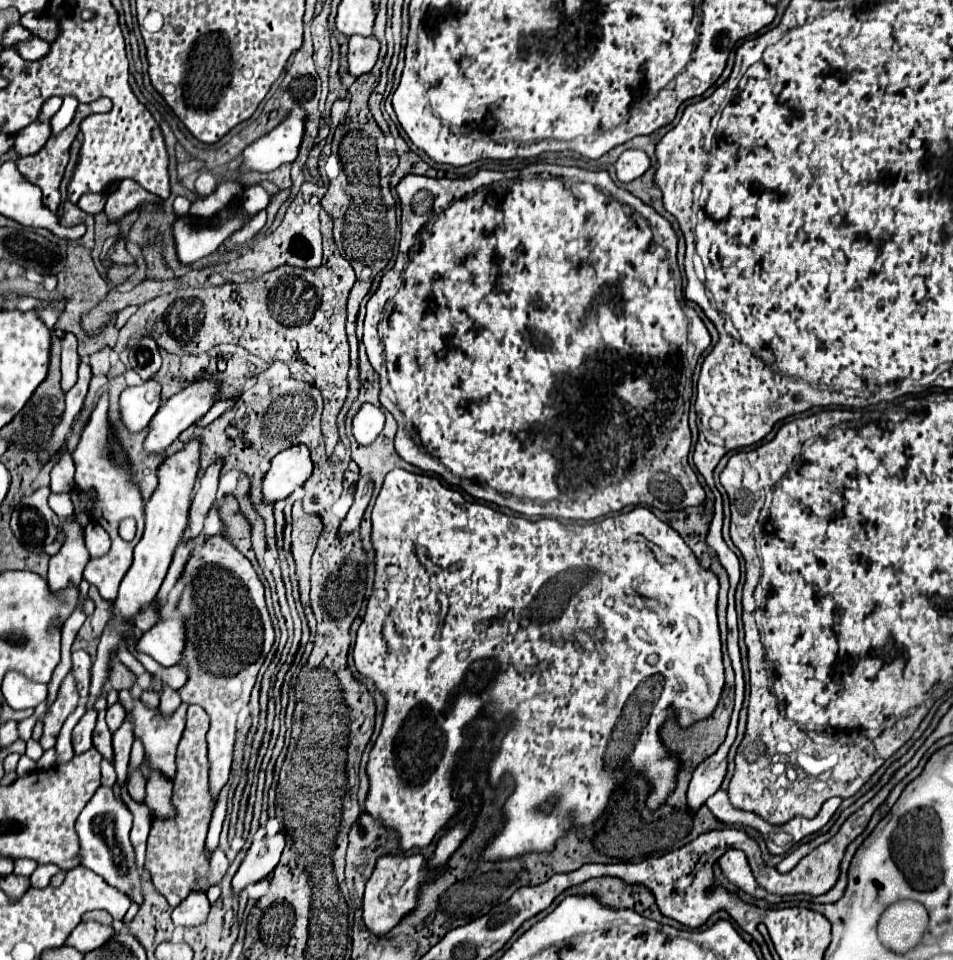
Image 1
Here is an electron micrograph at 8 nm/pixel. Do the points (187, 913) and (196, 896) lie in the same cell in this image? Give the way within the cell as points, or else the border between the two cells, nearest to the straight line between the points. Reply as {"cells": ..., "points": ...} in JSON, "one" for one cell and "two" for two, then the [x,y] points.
{"cells":"one","points":[[195,906]]}

